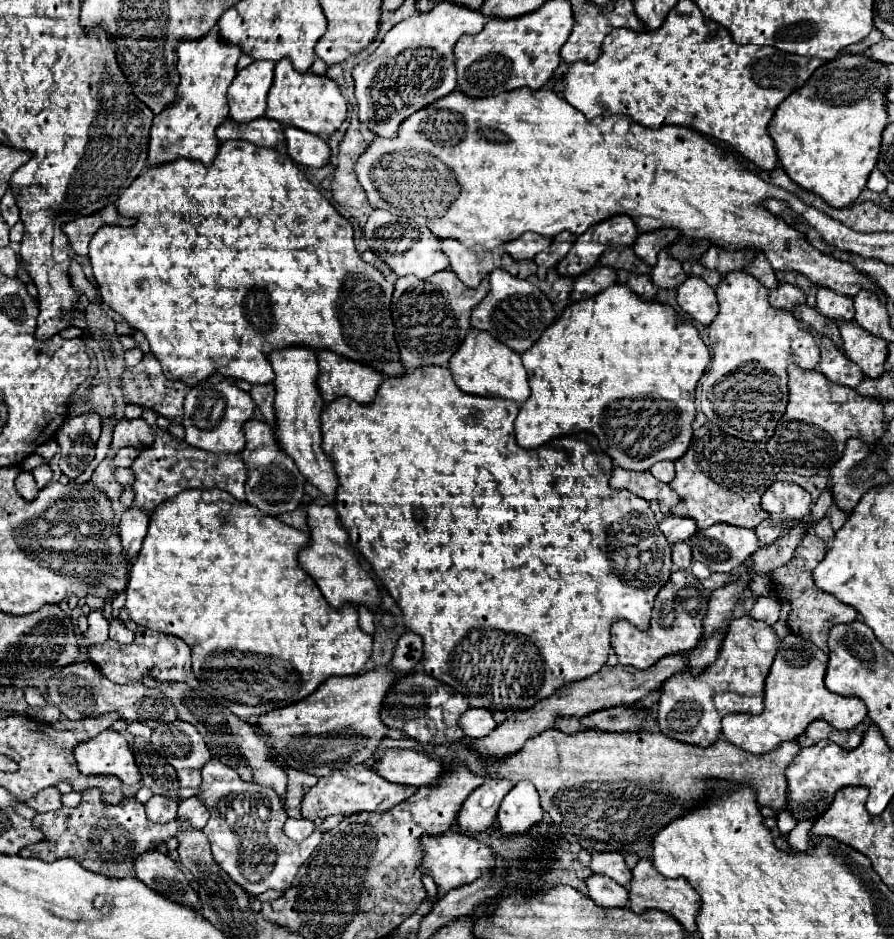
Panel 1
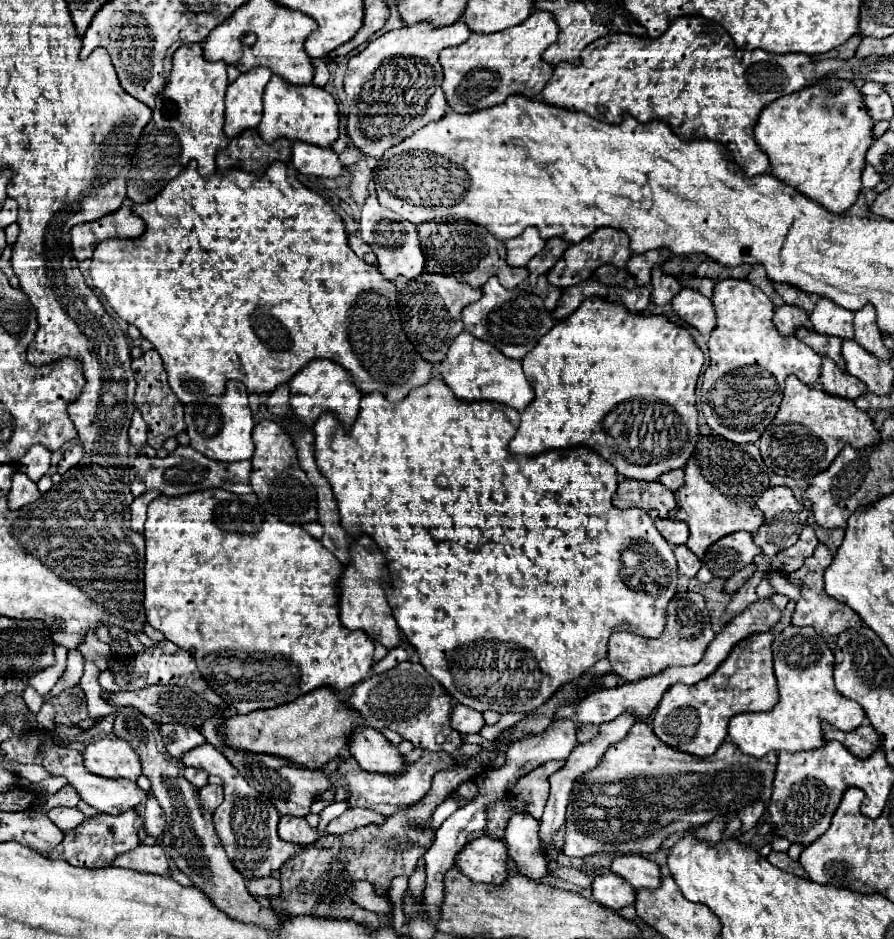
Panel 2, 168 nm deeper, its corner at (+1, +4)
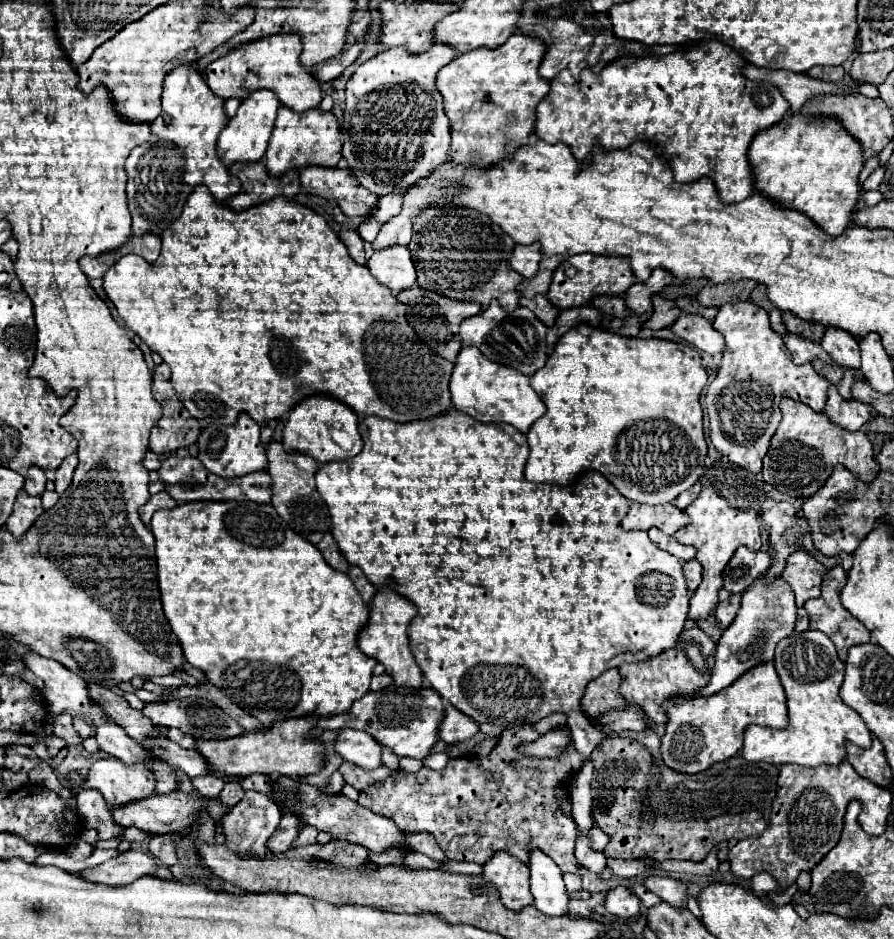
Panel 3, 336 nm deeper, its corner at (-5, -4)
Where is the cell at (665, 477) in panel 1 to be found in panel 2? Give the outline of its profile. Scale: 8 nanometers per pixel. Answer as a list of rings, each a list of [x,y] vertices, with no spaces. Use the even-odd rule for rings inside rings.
[[[676,469],[676,471],[664,473],[664,475],[660,477],[660,483],[666,485],[670,491],[678,491],[678,489],[684,485],[684,471],[682,471],[682,469]]]

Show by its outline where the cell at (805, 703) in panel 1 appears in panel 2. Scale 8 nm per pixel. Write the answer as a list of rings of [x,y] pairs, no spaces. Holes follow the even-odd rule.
[[[786,627],[774,635],[774,673],[778,679],[780,701],[768,713],[744,713],[730,719],[730,739],[748,755],[760,759],[770,751],[812,751],[825,744],[822,721],[828,721],[840,731],[858,729],[864,721],[864,709],[840,695],[834,687],[834,655],[812,627]]]

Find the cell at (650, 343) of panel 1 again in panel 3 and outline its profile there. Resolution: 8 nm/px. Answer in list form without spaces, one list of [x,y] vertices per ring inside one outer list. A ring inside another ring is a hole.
[[[588,323],[576,325],[574,329],[570,329],[570,333],[566,333],[554,347],[554,353],[548,357],[546,365],[542,369],[538,369],[532,377],[530,377],[530,385],[532,389],[540,395],[540,399],[544,401],[544,405],[548,407],[548,411],[536,421],[532,423],[530,431],[526,433],[528,437],[528,447],[530,447],[530,455],[526,461],[526,469],[524,469],[524,477],[534,481],[534,483],[570,483],[576,479],[576,475],[580,475],[582,471],[600,471],[610,483],[614,483],[618,487],[618,491],[636,501],[636,503],[646,503],[646,505],[664,505],[664,503],[672,503],[682,491],[690,489],[702,475],[704,469],[704,457],[706,457],[706,441],[704,441],[704,427],[702,427],[702,405],[700,405],[700,393],[704,389],[708,381],[708,371],[702,367],[702,359],[700,353],[694,347],[676,343],[676,341],[666,341],[666,339],[642,339],[642,337],[624,337],[612,331],[604,331],[598,327],[592,327]]]

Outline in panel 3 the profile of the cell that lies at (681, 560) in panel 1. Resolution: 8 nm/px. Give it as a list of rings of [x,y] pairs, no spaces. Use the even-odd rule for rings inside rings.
[[[690,559],[684,563],[684,577],[688,581],[688,591],[694,593],[702,581],[702,567],[696,559]]]

